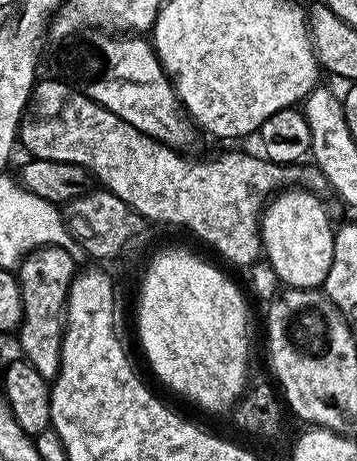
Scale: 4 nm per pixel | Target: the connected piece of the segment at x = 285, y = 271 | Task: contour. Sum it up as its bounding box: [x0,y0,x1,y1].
[260,188,335,290]

